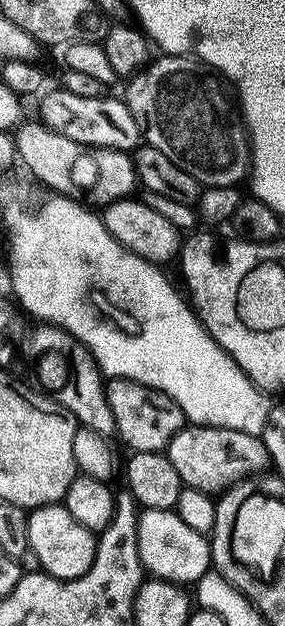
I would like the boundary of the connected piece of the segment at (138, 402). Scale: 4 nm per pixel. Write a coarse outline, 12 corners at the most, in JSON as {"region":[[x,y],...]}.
{"region":[[110,378],[116,438],[164,452],[186,426],[171,397]]}

